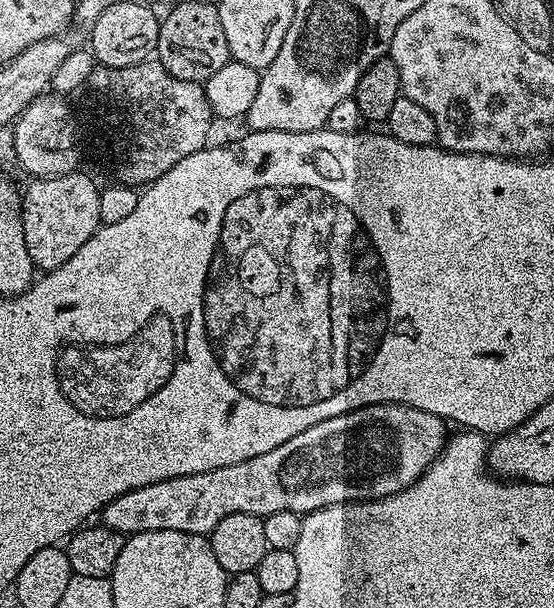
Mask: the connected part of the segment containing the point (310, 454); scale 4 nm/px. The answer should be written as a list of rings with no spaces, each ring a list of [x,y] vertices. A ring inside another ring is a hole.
[[[371,404],[365,408],[359,408],[346,414],[338,414],[334,418],[326,418],[326,422],[318,422],[318,426],[310,426],[310,430],[302,430],[302,434],[294,434],[290,442],[282,442],[282,446],[277,446],[275,450],[269,450],[267,454],[258,454],[258,458],[250,458],[246,462],[238,462],[234,466],[222,466],[218,470],[206,470],[202,474],[186,474],[182,478],[170,478],[166,482],[154,482],[150,486],[142,486],[138,490],[130,490],[114,502],[110,502],[104,507],[102,513],[103,527],[131,534],[134,532],[149,532],[150,530],[182,530],[186,534],[198,534],[208,536],[226,518],[226,514],[254,514],[258,517],[266,517],[274,514],[278,510],[290,510],[307,514],[314,510],[322,510],[326,506],[335,504],[354,504],[362,500],[381,500],[387,496],[392,496],[395,492],[405,492],[416,479],[425,472],[440,457],[440,452],[450,439],[449,425],[441,416],[426,414],[426,410],[418,410],[414,406],[405,404]]]

